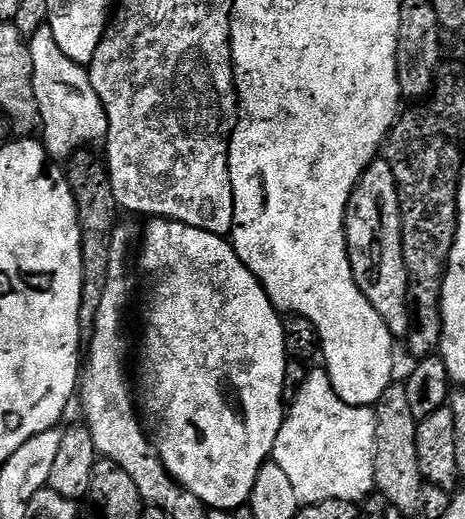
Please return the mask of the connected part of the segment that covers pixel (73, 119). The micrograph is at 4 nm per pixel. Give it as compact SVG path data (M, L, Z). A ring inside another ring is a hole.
M48 26L36 30L34 36L29 37L30 53L32 54L32 86L36 90L36 102L38 103L38 118L40 121L41 143L44 145L47 156L58 162L70 159L71 154L89 149L90 144L101 145L108 132L108 118L100 98L90 81L89 71L83 65L72 62L64 50L60 50L56 43L56 37Z

